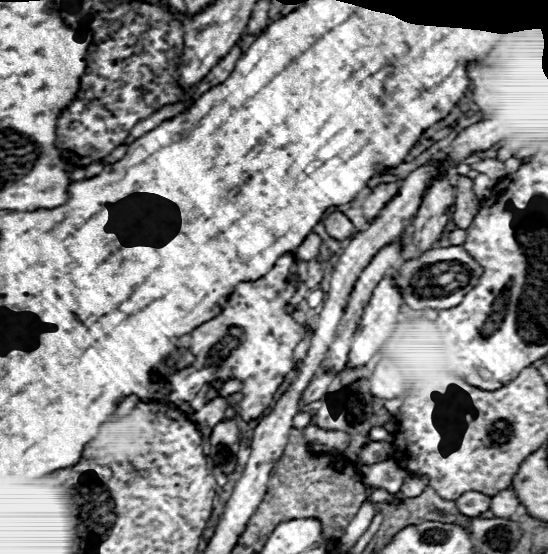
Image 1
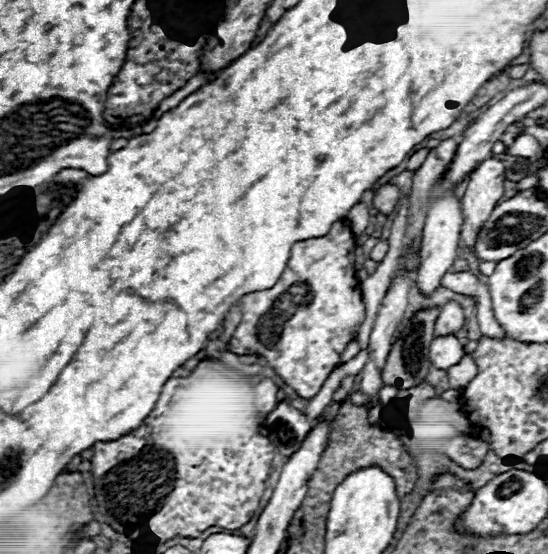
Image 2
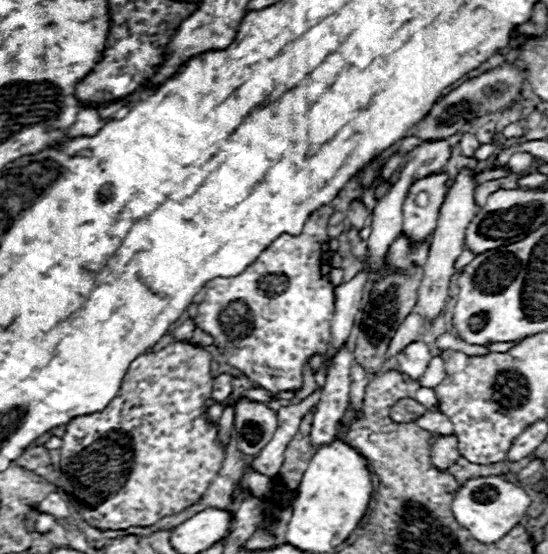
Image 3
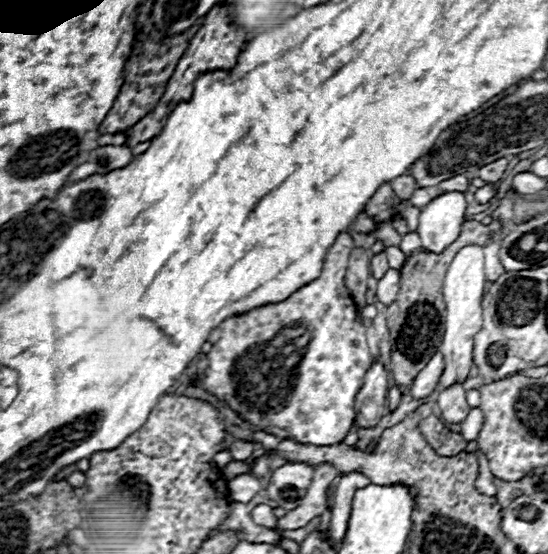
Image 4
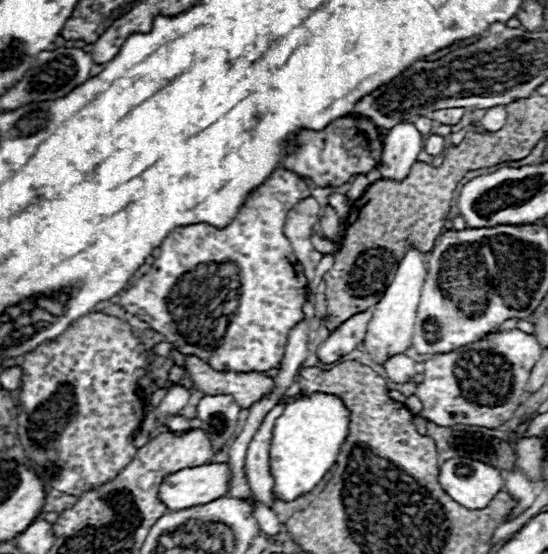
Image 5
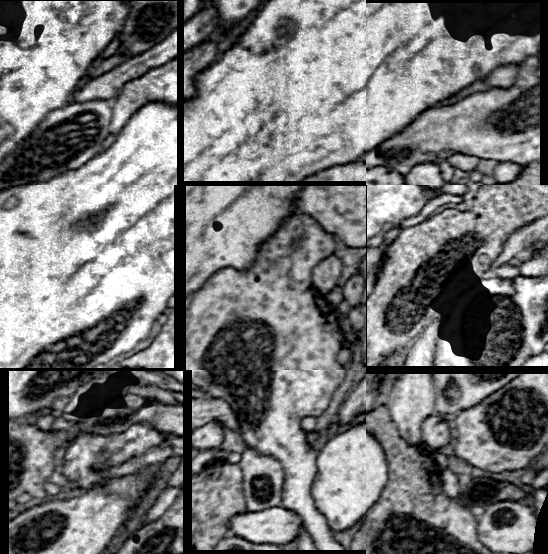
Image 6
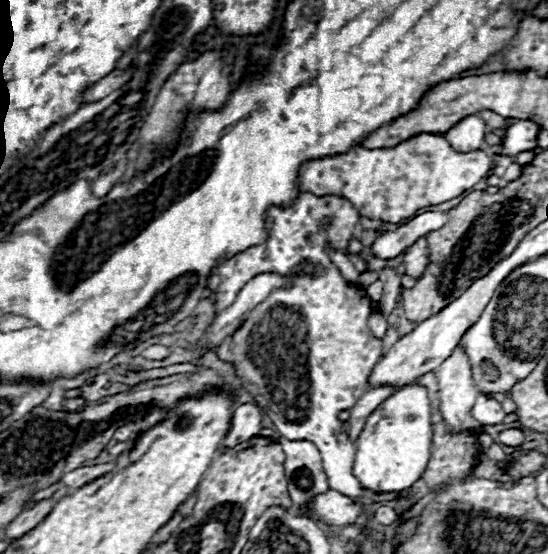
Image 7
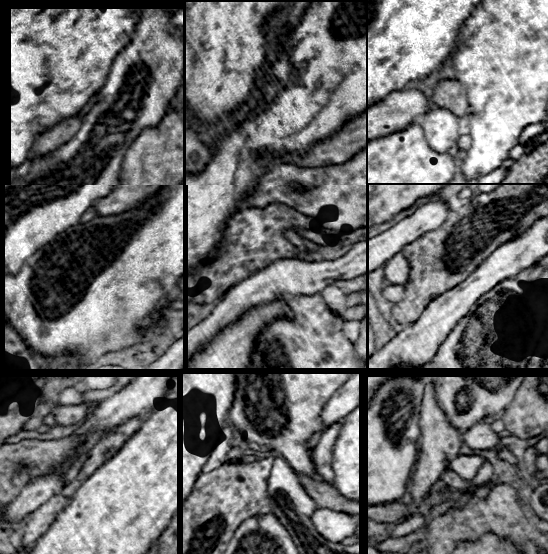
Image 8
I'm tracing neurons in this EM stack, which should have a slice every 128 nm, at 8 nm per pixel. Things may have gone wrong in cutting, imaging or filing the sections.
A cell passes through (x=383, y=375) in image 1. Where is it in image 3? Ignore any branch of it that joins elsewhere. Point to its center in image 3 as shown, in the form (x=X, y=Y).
(x=414, y=361)

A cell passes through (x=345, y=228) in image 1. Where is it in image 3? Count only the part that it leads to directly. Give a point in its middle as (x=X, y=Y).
(x=357, y=213)

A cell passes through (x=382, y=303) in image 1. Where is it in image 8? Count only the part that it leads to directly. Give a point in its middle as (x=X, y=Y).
(x=441, y=126)

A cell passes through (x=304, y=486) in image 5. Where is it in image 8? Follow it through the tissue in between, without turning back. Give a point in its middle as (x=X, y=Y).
(x=378, y=458)

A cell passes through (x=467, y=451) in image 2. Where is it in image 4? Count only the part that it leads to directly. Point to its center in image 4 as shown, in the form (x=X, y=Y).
(x=486, y=483)

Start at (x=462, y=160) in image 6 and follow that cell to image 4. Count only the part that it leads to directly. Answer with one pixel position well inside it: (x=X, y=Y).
(x=493, y=173)

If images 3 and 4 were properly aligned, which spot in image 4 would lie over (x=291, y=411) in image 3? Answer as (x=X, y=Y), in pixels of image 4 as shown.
(x=327, y=459)

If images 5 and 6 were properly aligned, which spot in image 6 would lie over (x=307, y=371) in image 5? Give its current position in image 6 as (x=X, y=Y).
(x=345, y=417)

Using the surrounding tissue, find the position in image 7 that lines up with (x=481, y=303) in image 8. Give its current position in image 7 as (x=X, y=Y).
(x=502, y=295)

